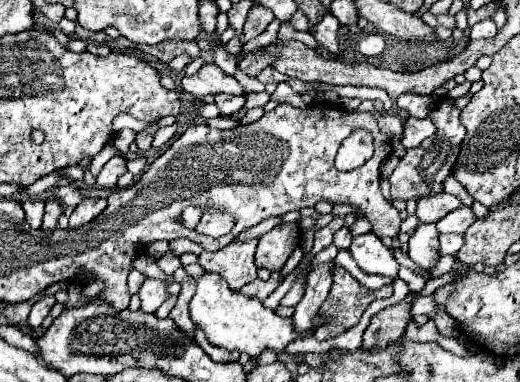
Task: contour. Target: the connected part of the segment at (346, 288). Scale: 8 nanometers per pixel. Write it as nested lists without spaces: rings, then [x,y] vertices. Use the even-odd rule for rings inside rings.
[[[335,267],[333,271],[333,287],[329,291],[329,297],[325,299],[323,307],[319,309],[321,317],[331,319],[331,323],[321,325],[315,329],[315,337],[319,341],[337,337],[359,323],[361,315],[365,313],[367,305],[373,299],[385,299],[393,295],[393,285],[387,285],[379,291],[365,289],[359,281],[355,281],[345,269]]]

